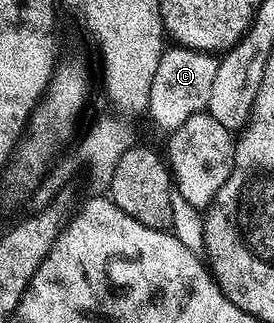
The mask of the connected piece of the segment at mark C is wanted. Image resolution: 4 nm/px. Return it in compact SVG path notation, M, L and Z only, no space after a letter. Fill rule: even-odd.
M180 45L168 46L159 59L158 68L151 83L151 96L148 97L147 113L167 133L171 133L188 117L202 114L211 97L212 82L218 58L210 52L198 51Z

